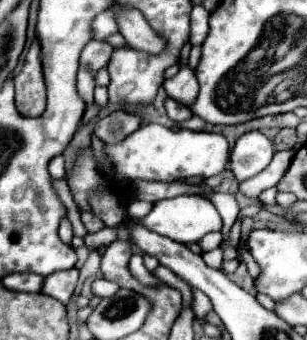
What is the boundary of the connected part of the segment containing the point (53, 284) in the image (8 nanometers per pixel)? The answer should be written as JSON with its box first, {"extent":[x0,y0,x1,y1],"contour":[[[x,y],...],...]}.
{"extent":[43,267,79,305],"contour":[[[75,267],[67,269],[67,271],[57,271],[49,277],[45,277],[43,293],[49,297],[55,297],[57,301],[67,305],[77,287],[77,279],[79,279],[79,271]]]}

